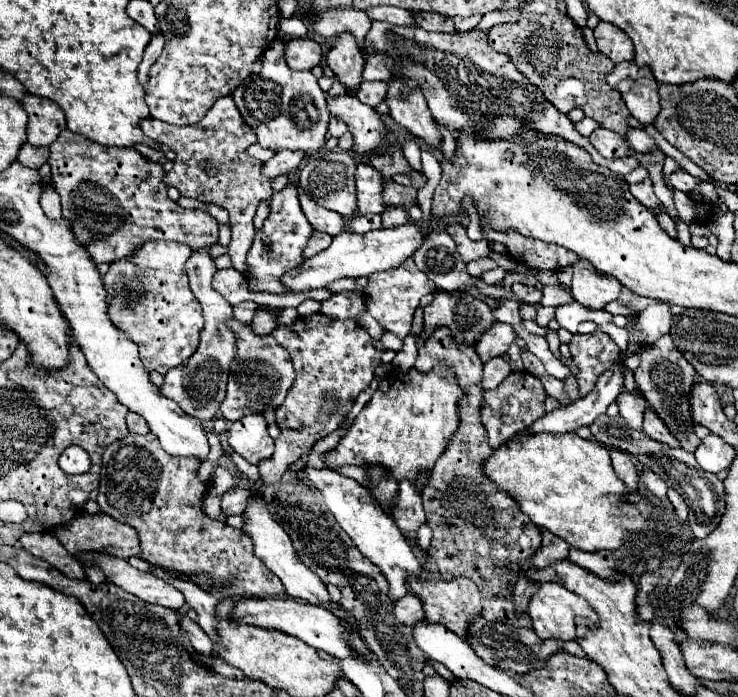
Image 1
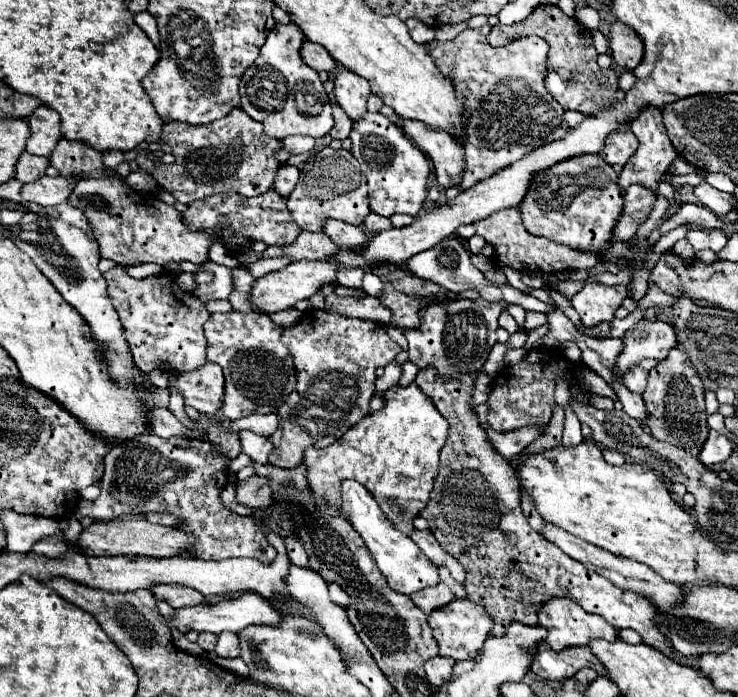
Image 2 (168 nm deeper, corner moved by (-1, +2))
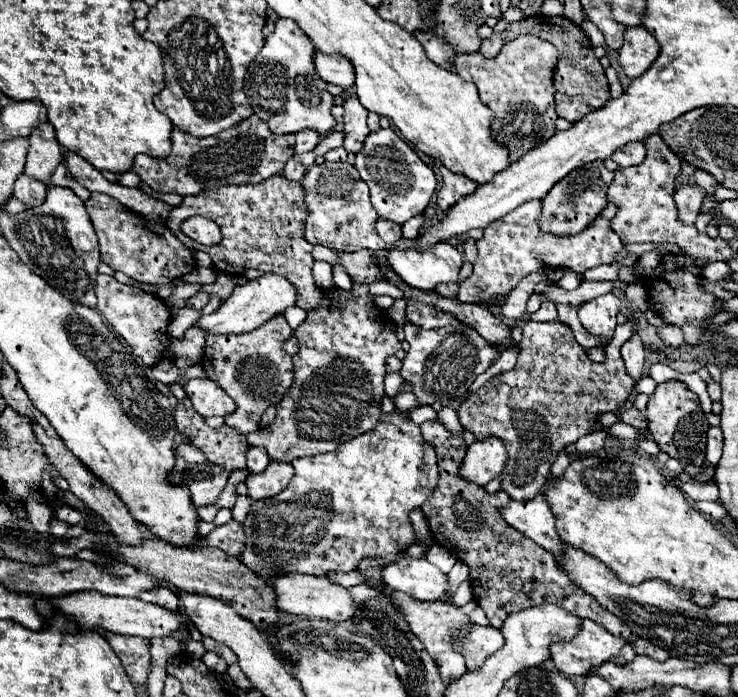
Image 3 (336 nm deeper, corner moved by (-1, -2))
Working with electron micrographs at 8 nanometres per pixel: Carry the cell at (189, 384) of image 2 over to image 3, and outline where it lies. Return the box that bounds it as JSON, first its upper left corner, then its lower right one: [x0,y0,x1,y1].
[185,380,235,416]

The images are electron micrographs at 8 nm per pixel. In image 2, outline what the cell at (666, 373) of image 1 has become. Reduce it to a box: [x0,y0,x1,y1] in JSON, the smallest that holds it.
[643,348,709,456]

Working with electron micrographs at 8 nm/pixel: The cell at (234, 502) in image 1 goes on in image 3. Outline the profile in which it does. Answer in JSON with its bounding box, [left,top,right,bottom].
[247,462,295,500]

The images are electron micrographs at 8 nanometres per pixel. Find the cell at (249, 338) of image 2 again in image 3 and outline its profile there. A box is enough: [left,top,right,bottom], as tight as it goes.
[203,316,293,434]

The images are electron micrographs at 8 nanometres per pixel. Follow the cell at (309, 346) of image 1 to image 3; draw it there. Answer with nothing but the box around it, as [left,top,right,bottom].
[245,284,401,462]

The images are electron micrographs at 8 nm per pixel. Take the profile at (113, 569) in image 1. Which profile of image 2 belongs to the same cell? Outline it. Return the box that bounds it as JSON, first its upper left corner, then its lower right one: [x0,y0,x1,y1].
[151,584,209,608]

